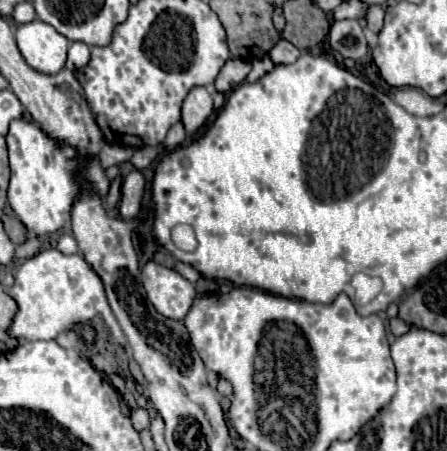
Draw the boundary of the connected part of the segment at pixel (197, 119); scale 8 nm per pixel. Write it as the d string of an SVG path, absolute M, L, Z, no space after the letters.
M196 86L190 90L182 104L182 124L188 134L194 134L212 114L212 96L206 88Z

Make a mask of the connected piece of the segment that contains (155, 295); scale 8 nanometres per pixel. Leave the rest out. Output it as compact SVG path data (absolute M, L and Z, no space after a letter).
M156 262L142 268L142 286L154 308L172 320L182 320L196 298L196 290L186 278Z

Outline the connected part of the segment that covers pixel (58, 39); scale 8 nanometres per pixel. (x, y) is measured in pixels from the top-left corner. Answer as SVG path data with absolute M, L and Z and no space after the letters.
M42 20L16 26L16 42L26 64L42 74L58 74L66 64L70 42Z

